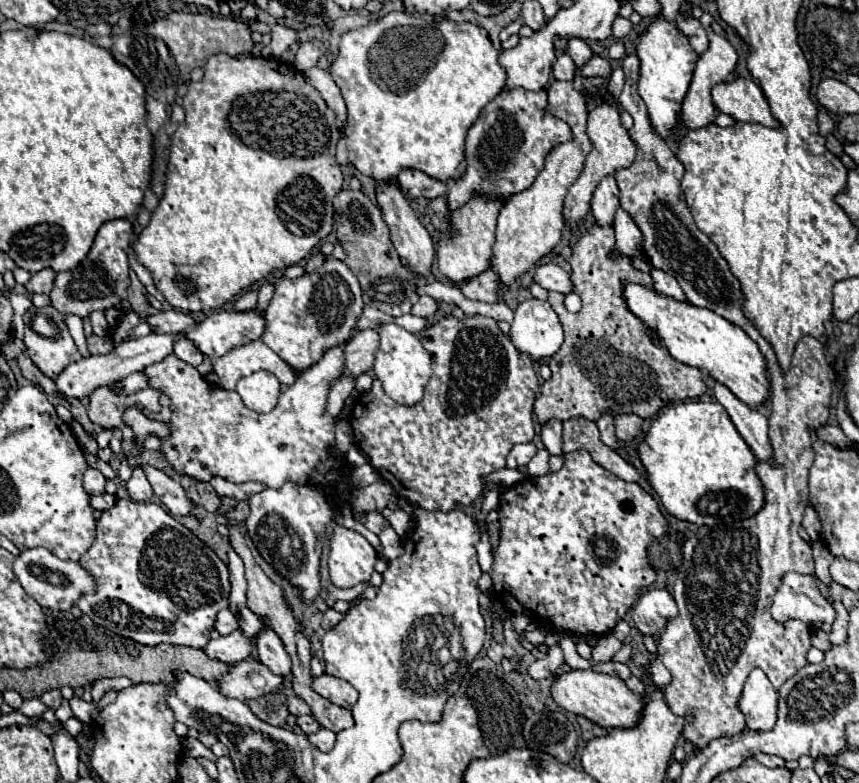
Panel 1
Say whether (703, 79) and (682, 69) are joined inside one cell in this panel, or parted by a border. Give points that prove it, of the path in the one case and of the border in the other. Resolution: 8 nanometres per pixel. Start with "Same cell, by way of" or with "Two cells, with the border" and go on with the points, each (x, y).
Two cells, with the border (676, 129), (678, 112), (681, 110), (681, 103), (684, 101), (684, 96), (690, 87), (699, 55)

